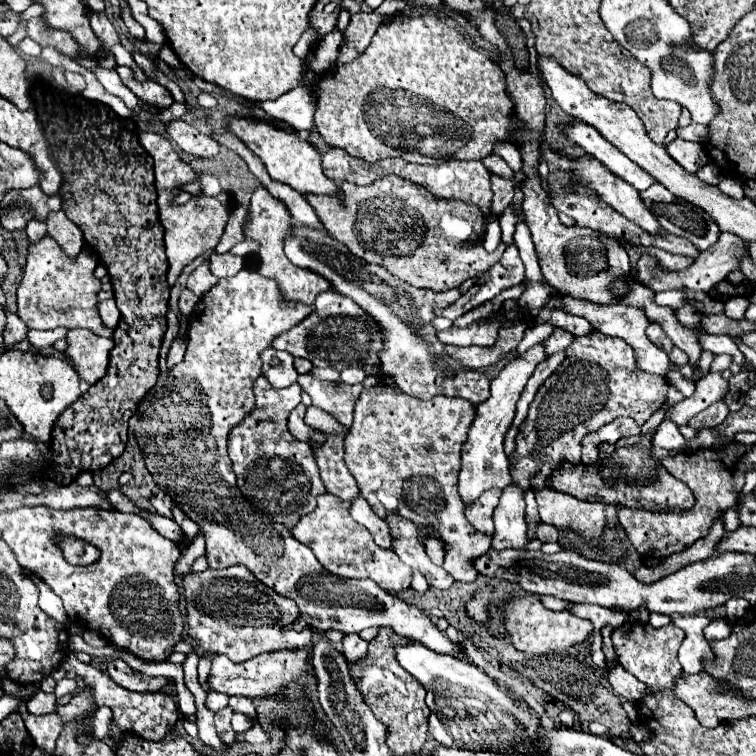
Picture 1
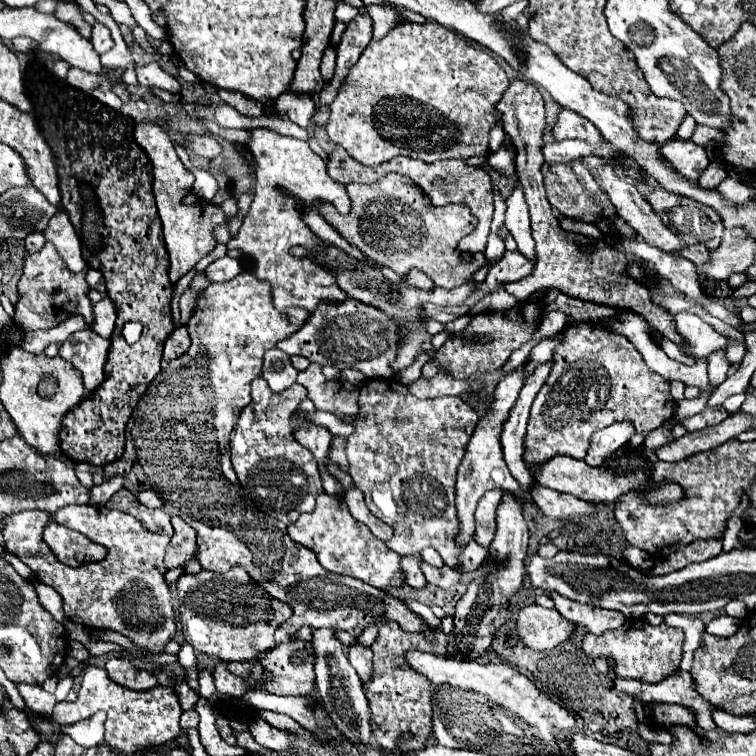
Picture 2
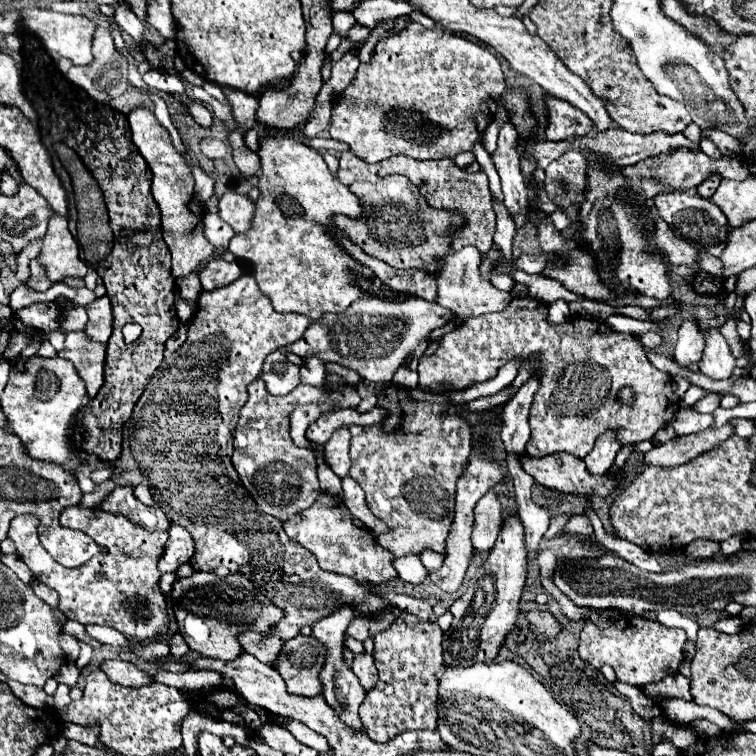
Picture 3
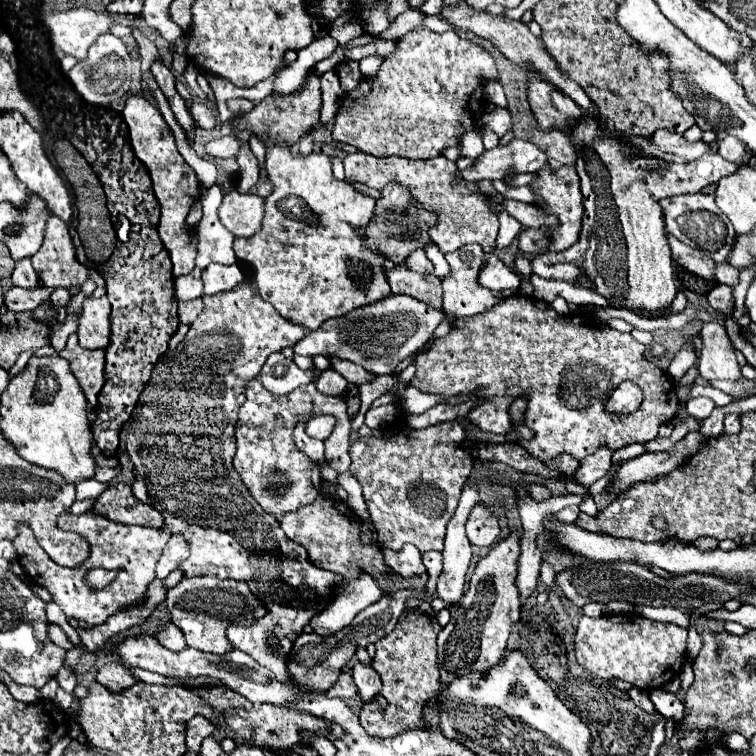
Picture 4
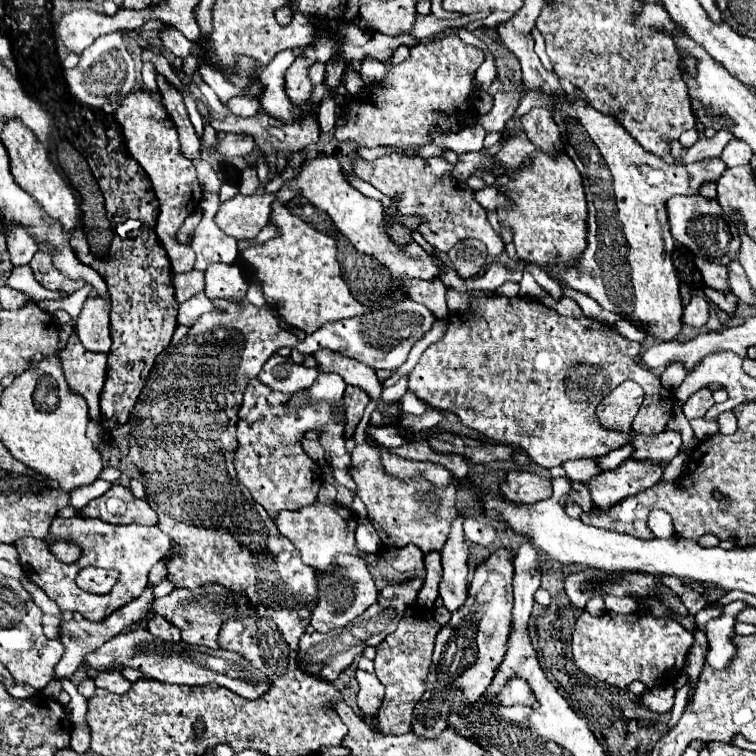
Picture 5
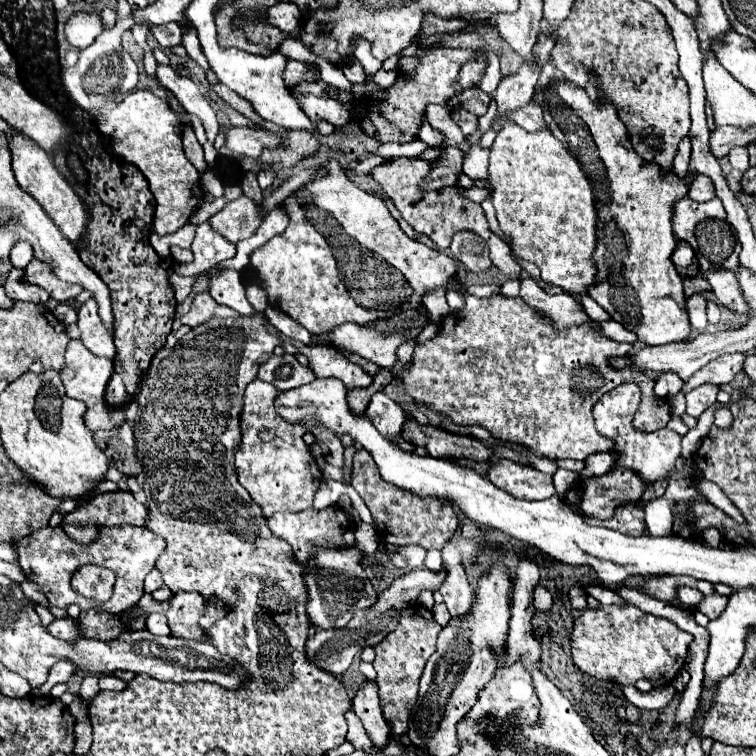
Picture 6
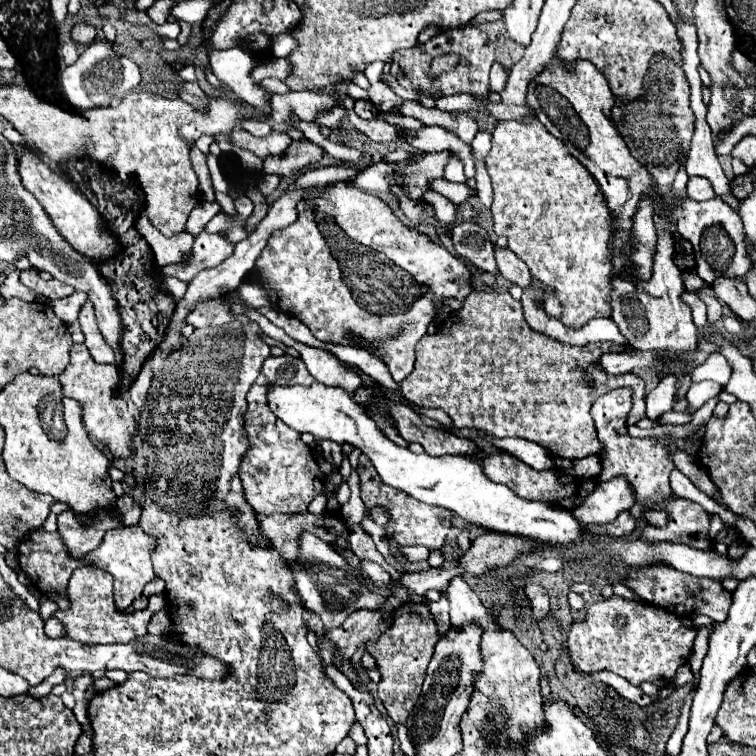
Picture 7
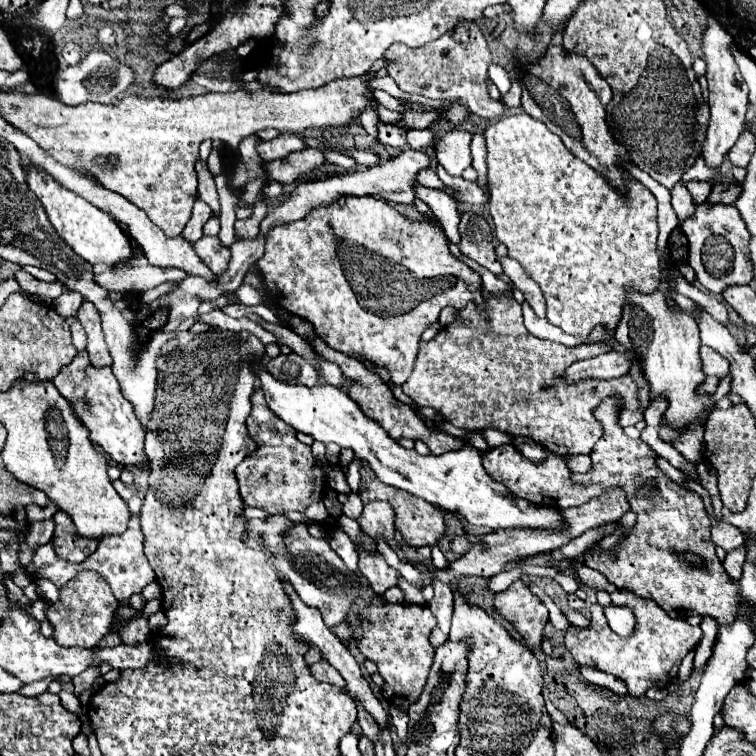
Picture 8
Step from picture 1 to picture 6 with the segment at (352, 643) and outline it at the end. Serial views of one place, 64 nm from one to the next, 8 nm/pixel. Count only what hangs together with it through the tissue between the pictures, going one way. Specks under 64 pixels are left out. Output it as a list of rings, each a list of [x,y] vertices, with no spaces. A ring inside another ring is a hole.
[[[364,680],[354,698],[354,712],[362,720],[368,736],[372,738],[376,748],[382,748],[388,742],[388,724],[382,718],[378,684],[374,680]]]

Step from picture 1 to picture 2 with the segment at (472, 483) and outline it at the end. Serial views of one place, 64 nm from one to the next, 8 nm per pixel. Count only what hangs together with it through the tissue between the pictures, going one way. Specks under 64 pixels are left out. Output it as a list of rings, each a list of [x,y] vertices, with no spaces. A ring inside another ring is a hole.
[[[520,366],[514,372],[506,374],[498,382],[498,386],[494,388],[494,394],[492,394],[492,404],[490,404],[488,412],[478,420],[478,426],[468,442],[464,460],[460,462],[458,482],[456,482],[456,508],[458,508],[458,518],[460,518],[460,534],[458,536],[460,536],[462,544],[466,544],[474,534],[474,510],[476,510],[476,504],[484,492],[488,492],[490,488],[502,488],[502,490],[514,492],[518,496],[518,492],[522,490],[520,484],[516,484],[516,478],[510,474],[508,466],[504,464],[500,434],[504,428],[504,420],[510,416],[510,410],[518,398],[518,392],[524,386],[524,378],[526,378],[524,366]]]

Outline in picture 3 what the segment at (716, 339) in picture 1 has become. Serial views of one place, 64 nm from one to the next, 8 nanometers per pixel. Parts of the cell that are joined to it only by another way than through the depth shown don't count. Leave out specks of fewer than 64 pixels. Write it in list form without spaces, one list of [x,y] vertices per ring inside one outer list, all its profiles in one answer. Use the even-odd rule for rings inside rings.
[[[684,320],[678,328],[678,342],[674,348],[676,362],[682,366],[698,362],[704,352],[704,336],[706,330],[702,330],[696,320]]]

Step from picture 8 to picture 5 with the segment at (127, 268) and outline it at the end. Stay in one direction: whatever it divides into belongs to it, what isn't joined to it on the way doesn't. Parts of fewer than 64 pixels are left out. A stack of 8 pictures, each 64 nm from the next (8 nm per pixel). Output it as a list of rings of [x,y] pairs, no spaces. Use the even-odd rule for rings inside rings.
[[[204,192],[204,198],[200,200],[204,216],[194,230],[190,244],[196,252],[196,264],[194,264],[196,270],[206,270],[214,262],[234,264],[238,258],[238,240],[224,234],[214,222],[218,206],[220,206],[218,192]]]

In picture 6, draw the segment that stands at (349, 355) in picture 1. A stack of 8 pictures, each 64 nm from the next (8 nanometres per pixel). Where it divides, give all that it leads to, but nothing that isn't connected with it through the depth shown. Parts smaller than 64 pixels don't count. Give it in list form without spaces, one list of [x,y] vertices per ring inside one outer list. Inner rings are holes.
[[[400,310],[400,314],[396,314],[394,318],[384,318],[384,320],[376,320],[376,324],[372,324],[372,328],[360,328],[360,324],[340,324],[340,328],[334,328],[332,332],[326,332],[326,336],[314,336],[310,346],[316,346],[320,340],[330,342],[332,346],[358,354],[364,360],[370,360],[374,364],[378,364],[380,368],[392,368],[392,364],[396,364],[396,348],[410,338],[416,338],[428,324],[428,316],[424,314],[424,310]]]

